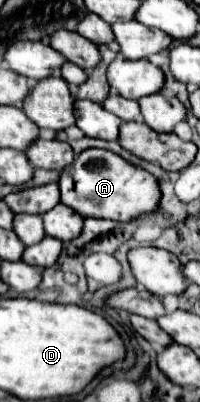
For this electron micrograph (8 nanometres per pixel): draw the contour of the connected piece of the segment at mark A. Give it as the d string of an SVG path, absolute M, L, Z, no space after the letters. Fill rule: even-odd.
M88 148L78 154L74 162L60 172L58 186L62 192L62 204L74 208L86 218L94 216L116 222L132 222L142 214L152 214L160 210L162 192L158 180L144 168L126 162L122 156L110 150Z

